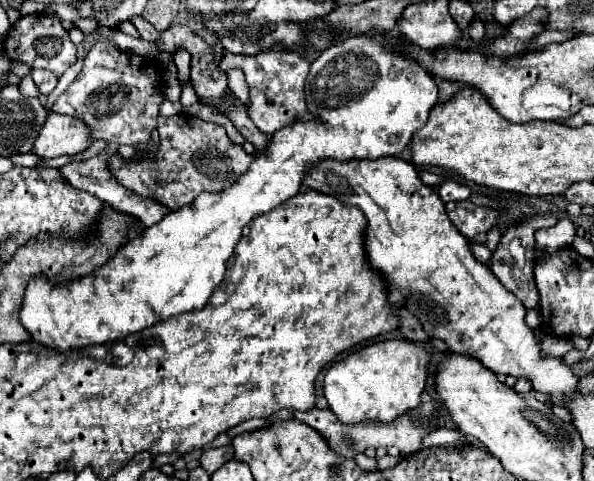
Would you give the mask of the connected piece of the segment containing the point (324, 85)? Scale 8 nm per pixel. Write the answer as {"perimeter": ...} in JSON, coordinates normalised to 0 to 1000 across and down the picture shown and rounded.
{"perimeter":[[[593,75],[576,91],[549,100],[522,133],[515,195],[519,208],[525,195],[535,200],[535,229],[529,241],[542,245],[545,258],[529,249],[495,254],[492,262],[465,274],[451,295],[451,312],[434,316],[421,353],[407,362],[397,383],[367,403],[340,399],[323,424],[313,424],[313,432],[283,441],[266,466],[242,474],[239,491],[202,516],[202,524],[175,553],[158,557],[152,570],[131,582],[91,590],[77,574],[57,574],[40,607],[34,640],[34,669],[51,690],[54,707],[98,728],[178,715],[189,707],[209,707],[215,694],[253,682],[290,657],[340,644],[350,632],[360,599],[377,582],[380,545],[394,528],[407,474],[418,470],[428,449],[455,441],[468,424],[498,407],[515,353],[545,328],[582,337],[593,328],[643,328],[673,320],[687,304],[694,279],[717,258],[724,225],[731,225],[737,212],[737,175],[704,129],[663,112],[657,91],[650,91],[650,83],[640,75]]]}

